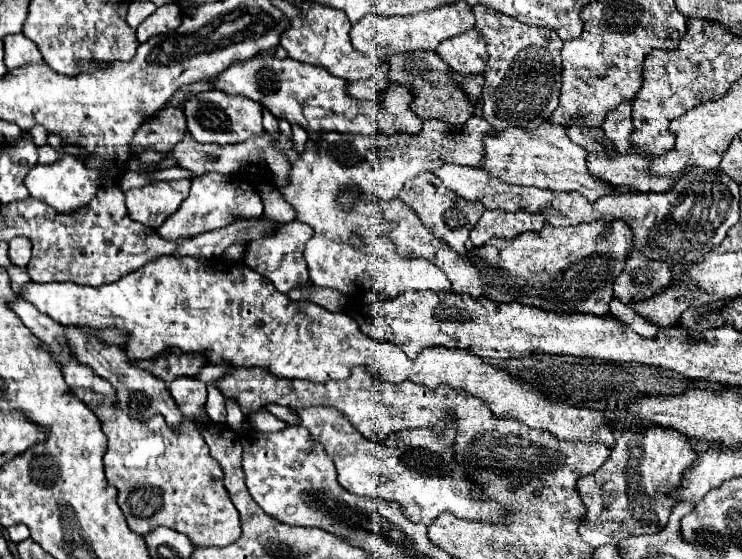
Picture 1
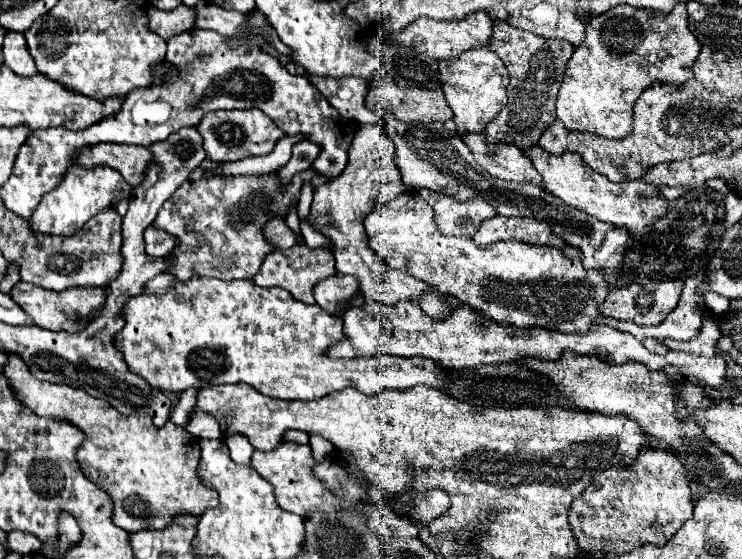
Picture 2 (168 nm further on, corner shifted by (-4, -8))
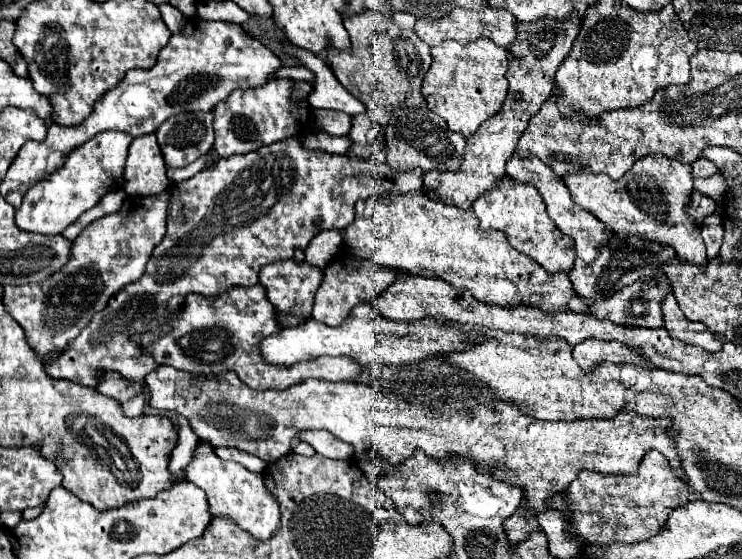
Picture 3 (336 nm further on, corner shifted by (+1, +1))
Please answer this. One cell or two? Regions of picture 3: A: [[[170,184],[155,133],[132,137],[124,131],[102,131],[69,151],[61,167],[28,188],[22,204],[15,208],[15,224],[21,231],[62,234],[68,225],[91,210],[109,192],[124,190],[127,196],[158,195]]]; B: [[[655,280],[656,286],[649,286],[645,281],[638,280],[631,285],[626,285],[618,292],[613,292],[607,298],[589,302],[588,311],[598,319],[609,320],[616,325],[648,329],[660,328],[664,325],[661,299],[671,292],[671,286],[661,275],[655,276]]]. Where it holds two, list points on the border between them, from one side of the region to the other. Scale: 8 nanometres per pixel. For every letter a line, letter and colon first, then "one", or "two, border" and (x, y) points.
A: two, border (135, 137), (128, 147), (124, 163), (122, 175), (124, 181), (123, 189)
B: one

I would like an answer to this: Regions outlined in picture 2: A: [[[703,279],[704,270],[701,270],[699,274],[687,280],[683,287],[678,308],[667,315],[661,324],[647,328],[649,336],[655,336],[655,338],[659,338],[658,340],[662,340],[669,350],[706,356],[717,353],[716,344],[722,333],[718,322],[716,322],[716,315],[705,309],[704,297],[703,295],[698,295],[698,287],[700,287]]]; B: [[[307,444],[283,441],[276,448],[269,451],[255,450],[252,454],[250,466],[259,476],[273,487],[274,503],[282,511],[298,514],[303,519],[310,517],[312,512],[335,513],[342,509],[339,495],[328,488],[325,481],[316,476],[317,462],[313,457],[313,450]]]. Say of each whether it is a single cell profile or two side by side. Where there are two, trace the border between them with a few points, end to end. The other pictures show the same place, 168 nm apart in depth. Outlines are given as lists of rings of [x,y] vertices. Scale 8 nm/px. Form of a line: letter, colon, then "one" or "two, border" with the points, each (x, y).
A: two, border (705, 309), (701, 313), (701, 328), (694, 337), (683, 341), (670, 337), (662, 340)
B: one

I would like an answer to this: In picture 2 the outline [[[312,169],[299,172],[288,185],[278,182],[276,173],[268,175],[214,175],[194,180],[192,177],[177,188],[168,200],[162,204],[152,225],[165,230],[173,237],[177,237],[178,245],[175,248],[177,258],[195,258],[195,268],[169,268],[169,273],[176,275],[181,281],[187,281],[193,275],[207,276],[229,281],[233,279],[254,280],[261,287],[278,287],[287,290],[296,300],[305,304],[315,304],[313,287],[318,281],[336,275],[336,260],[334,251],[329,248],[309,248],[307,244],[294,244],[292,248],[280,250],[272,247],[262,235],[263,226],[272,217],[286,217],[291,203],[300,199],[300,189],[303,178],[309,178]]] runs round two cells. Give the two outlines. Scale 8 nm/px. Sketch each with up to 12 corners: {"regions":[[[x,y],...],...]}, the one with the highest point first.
{"regions":[[[268,175],[177,188],[152,225],[177,237],[193,275],[252,280],[274,247],[263,226],[300,199]],[[274,249],[253,276],[315,304],[313,287],[336,275],[334,251]]]}

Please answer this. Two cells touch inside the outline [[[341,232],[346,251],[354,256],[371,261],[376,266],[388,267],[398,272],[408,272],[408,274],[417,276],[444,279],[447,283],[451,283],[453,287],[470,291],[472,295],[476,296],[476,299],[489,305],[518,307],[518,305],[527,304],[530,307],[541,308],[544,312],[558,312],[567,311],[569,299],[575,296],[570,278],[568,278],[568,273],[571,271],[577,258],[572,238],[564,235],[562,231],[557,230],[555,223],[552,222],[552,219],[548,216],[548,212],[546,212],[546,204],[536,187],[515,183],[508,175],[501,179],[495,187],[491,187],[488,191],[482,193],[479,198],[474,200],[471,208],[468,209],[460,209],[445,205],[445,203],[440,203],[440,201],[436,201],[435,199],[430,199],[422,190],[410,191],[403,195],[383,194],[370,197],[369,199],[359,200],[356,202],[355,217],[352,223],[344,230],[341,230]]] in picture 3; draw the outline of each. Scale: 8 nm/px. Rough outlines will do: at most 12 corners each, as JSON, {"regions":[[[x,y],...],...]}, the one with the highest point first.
{"regions":[[[506,175],[474,200],[481,229],[551,274],[569,273],[573,240],[536,187]],[[422,190],[357,201],[346,251],[489,305],[567,311],[551,274]]]}

